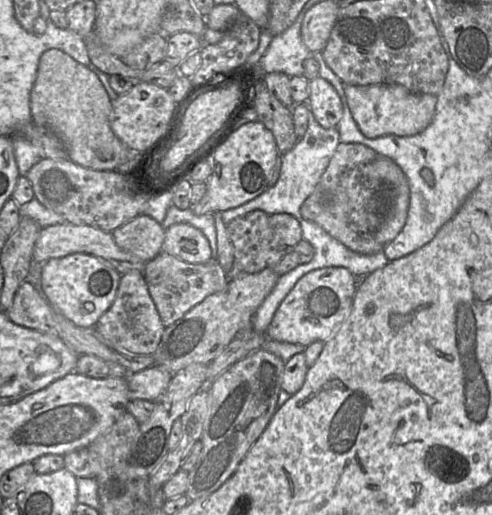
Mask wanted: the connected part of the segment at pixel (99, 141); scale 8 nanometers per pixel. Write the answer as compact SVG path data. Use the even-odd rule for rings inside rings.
M60 49L46 50L39 59L36 80L30 93L30 108L35 124L46 127L63 143L68 159L97 171L112 171L128 159L127 148L114 134L110 126L112 101L98 76Z

